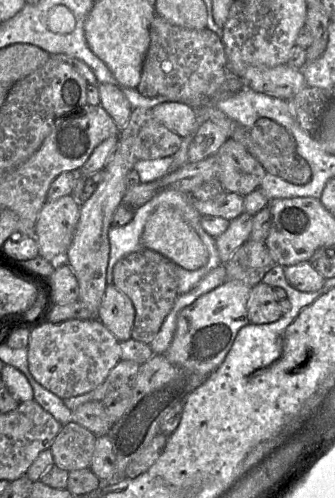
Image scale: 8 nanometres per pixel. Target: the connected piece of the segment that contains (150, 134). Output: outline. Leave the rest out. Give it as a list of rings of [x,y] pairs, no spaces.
[[[133,108],[128,123],[121,128],[118,145],[103,170],[103,179],[94,193],[81,204],[80,218],[72,243],[66,254],[66,263],[72,268],[79,285],[79,299],[94,315],[97,315],[103,300],[107,282],[110,258],[109,230],[113,216],[129,186],[126,176],[134,164],[140,160],[150,160],[173,156],[181,147],[184,138],[163,126],[153,116],[152,109]]]

